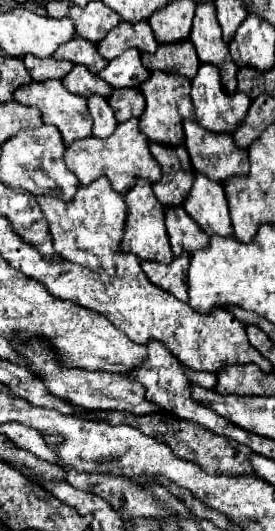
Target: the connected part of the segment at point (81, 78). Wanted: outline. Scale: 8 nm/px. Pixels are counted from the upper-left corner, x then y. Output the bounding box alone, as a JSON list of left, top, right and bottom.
[63,64,111,96]

